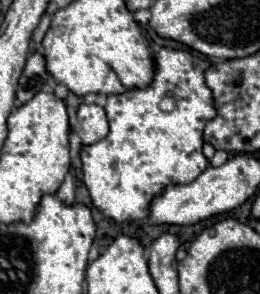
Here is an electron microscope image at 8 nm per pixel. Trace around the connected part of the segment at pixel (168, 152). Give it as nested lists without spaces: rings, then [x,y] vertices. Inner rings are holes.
[[[161,48],[155,54],[155,76],[147,88],[107,96],[105,112],[109,134],[81,150],[83,182],[93,206],[103,216],[115,222],[143,220],[149,216],[151,200],[159,196],[167,184],[185,184],[187,180],[195,180],[195,176],[209,166],[209,160],[201,152],[205,122],[215,116],[215,108],[211,108],[211,92],[207,92],[207,84],[203,84],[203,68],[207,68],[207,64],[209,62],[203,56],[189,50]]]

